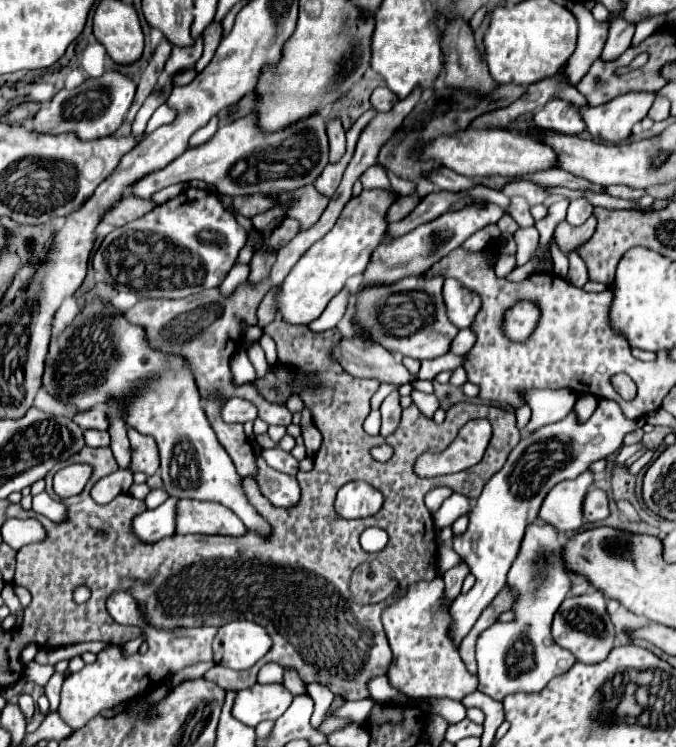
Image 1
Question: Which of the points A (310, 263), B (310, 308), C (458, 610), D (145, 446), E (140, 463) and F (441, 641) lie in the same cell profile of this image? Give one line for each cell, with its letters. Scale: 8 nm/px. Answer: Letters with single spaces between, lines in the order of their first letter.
A B
C
D E
F

